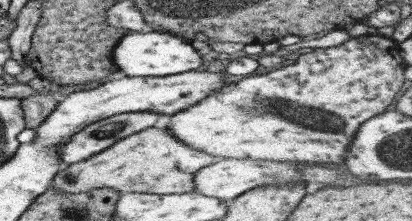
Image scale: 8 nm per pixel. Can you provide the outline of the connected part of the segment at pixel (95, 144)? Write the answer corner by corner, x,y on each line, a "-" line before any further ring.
152,111
125,112
88,125
79,133
71,136
67,144
59,146
61,167
66,168
73,163
85,161
117,144
117,141
153,127
159,117
161,114

